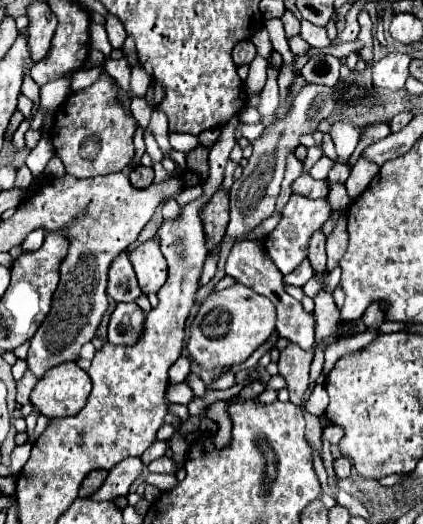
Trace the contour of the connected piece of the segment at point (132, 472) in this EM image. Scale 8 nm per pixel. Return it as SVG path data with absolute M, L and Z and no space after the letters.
M139 457L123 459L119 465L115 465L115 469L109 471L109 477L103 483L103 487L99 491L95 491L89 499L91 501L111 501L115 497L127 495L131 483L141 475L143 467L145 465L143 465L143 461Z

